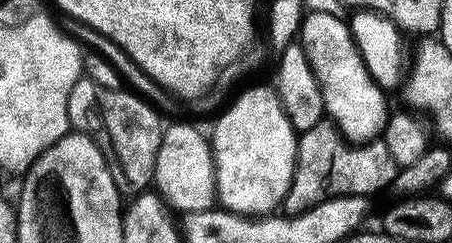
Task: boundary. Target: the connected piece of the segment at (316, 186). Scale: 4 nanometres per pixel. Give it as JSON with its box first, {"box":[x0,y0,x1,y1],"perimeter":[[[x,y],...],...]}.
{"box":[280,122,399,216],"perimeter":[[[323,122],[312,126],[312,130],[298,136],[298,157],[294,160],[294,177],[288,194],[280,208],[287,216],[298,216],[312,210],[325,200],[335,200],[337,196],[372,197],[381,188],[389,189],[394,183],[394,175],[399,170],[397,162],[388,154],[388,146],[381,138],[369,142],[350,143],[334,127]]]}

